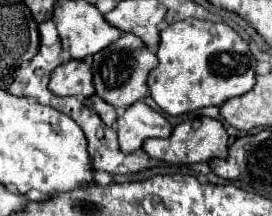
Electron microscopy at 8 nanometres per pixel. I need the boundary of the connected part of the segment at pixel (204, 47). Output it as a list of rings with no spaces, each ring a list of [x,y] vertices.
[[[184,19],[172,23],[160,31],[160,45],[156,57],[158,67],[154,67],[148,75],[148,89],[154,103],[168,115],[184,115],[210,105],[220,107],[224,101],[244,95],[254,85],[256,59],[252,57],[246,41],[224,23],[212,23],[204,19]]]

